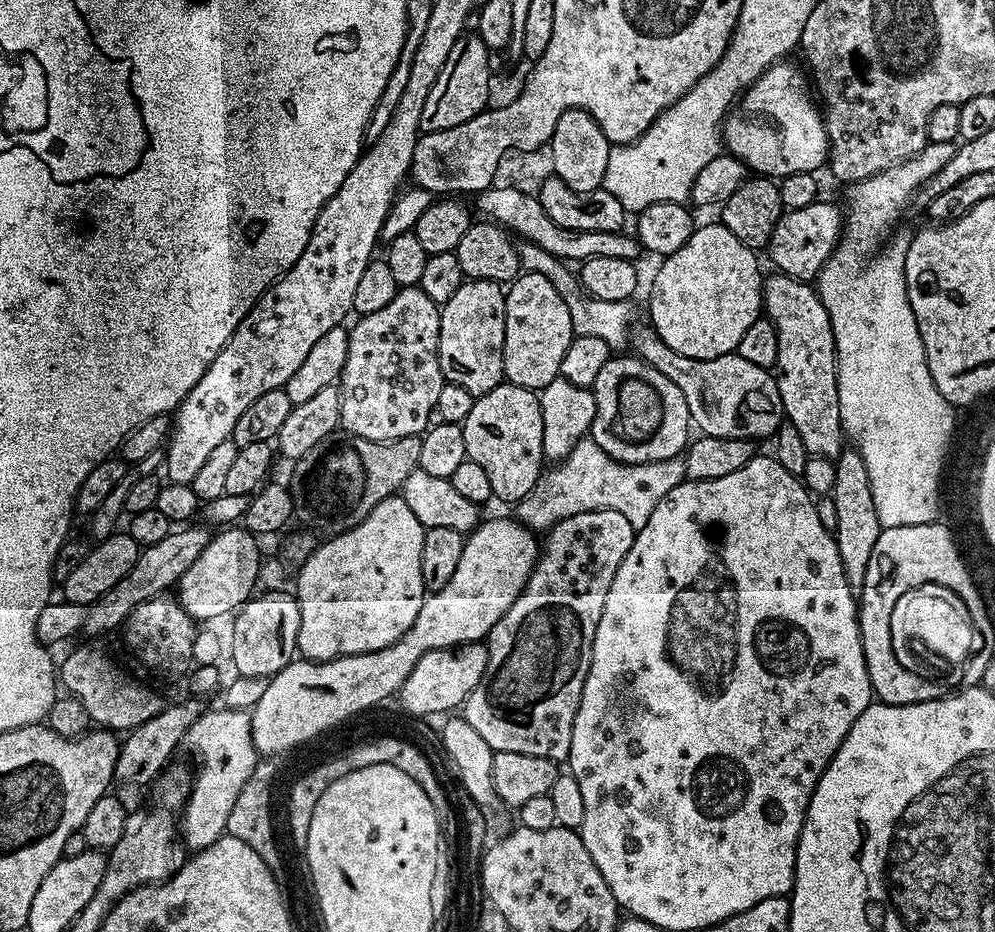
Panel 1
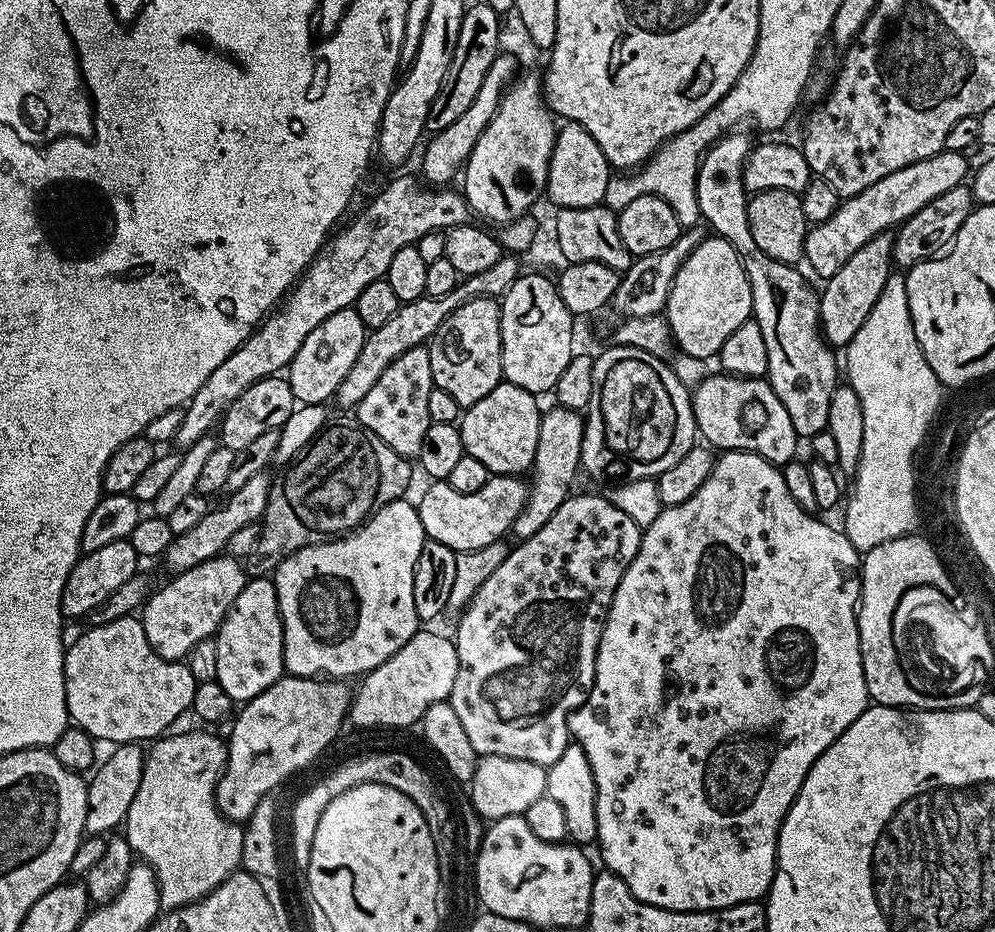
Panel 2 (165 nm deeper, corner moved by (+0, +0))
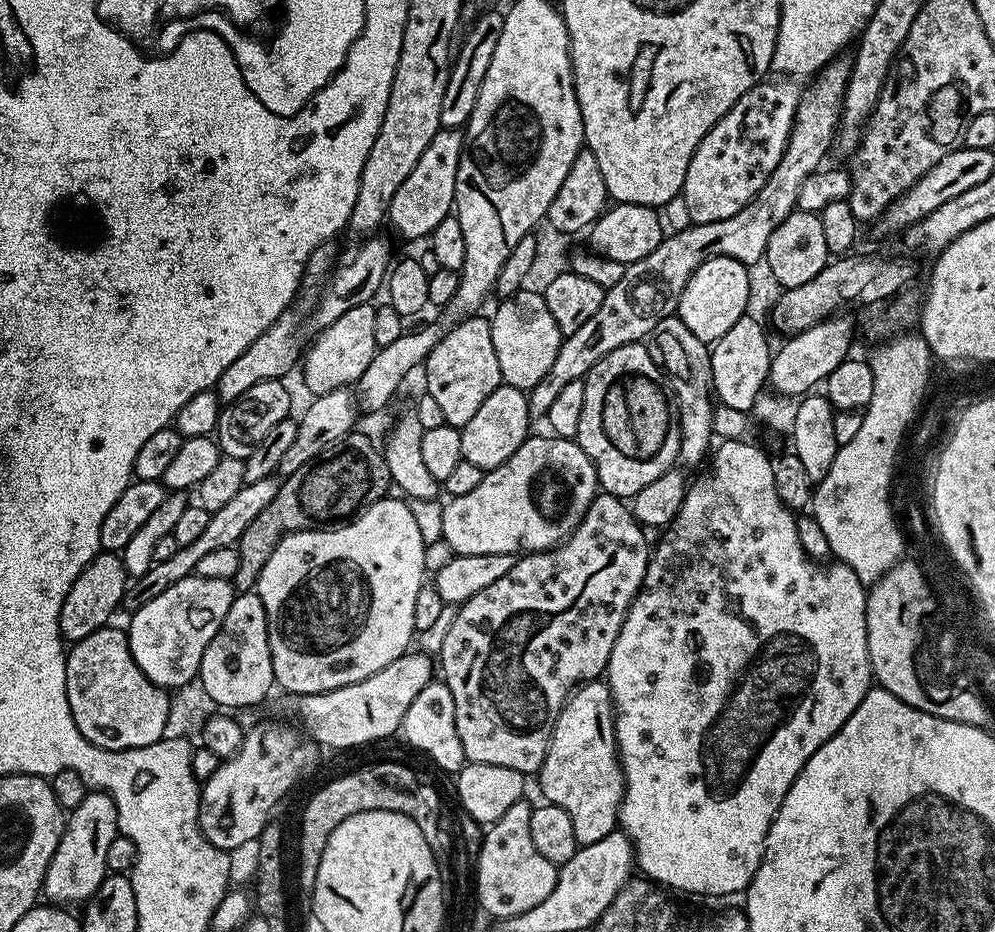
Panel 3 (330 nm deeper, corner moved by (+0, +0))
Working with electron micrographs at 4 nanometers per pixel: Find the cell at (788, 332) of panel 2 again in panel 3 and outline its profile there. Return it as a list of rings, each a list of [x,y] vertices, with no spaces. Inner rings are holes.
[[[792,78],[772,79],[746,90],[694,150],[682,193],[692,223],[725,220],[730,214],[738,214],[762,190],[766,178],[774,174],[774,166],[782,162],[802,88]]]

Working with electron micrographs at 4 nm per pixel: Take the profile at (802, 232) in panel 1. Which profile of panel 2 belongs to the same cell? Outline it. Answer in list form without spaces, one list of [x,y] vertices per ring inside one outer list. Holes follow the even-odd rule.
[[[939,152],[922,162],[902,166],[902,170],[894,170],[894,174],[886,174],[886,178],[874,182],[874,186],[866,186],[866,190],[862,190],[857,196],[841,199],[830,218],[809,227],[804,243],[806,264],[820,278],[833,276],[838,270],[842,270],[842,265],[857,250],[862,250],[862,246],[870,242],[870,238],[903,224],[905,220],[918,214],[922,206],[934,202],[938,194],[946,194],[946,190],[954,190],[954,186],[965,183],[969,175],[968,158],[963,152]]]

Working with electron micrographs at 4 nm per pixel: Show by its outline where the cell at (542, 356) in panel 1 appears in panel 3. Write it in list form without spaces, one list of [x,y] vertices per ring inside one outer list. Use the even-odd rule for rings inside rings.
[[[518,291],[513,296],[503,297],[499,303],[496,313],[490,316],[490,323],[501,381],[515,388],[530,390],[542,382],[546,370],[554,366],[554,358],[558,358],[562,339],[558,324],[551,317],[550,306],[546,306],[541,294]]]

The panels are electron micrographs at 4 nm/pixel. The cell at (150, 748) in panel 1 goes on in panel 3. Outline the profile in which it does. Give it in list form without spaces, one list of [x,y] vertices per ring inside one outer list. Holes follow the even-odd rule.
[[[89,790],[86,798],[82,798],[82,802],[67,813],[58,850],[54,850],[54,858],[46,870],[43,899],[56,906],[80,906],[89,900],[94,890],[102,886],[104,877],[109,875],[106,854],[119,830],[118,810],[111,796],[107,792]]]

